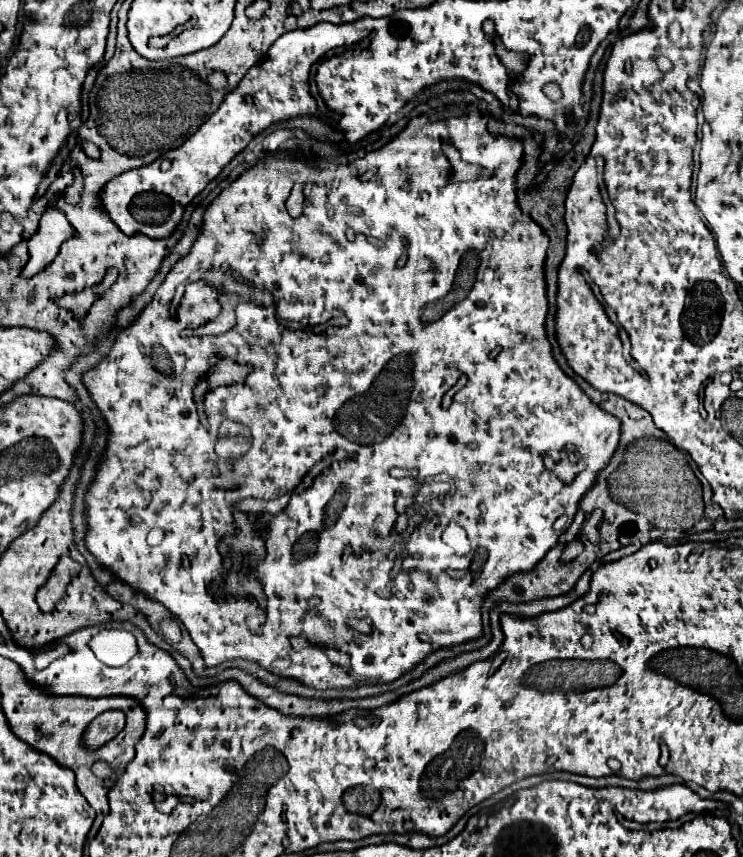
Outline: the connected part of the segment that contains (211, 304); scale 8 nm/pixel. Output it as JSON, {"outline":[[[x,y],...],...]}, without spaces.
{"outline":[[[194,282],[186,286],[186,294],[180,302],[180,318],[182,326],[190,326],[192,329],[200,328],[207,322],[213,321],[220,314],[220,302],[218,302],[218,290],[204,282]]]}

